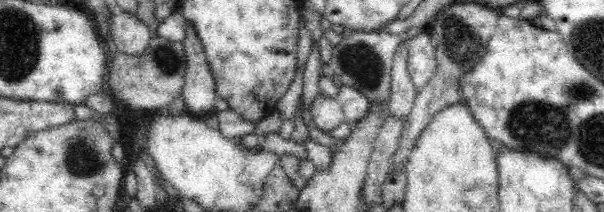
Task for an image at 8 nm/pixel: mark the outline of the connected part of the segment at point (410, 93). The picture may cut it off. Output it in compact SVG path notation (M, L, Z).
M406 34L406 38L398 45L394 61L392 61L391 96L387 106L390 115L404 118L404 121L411 112L417 96L416 87L413 85L407 69L409 39L409 34Z

